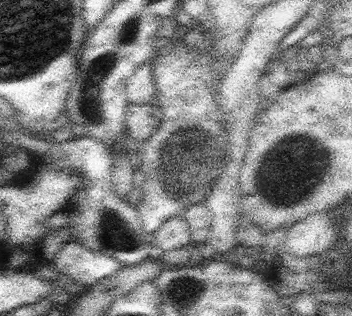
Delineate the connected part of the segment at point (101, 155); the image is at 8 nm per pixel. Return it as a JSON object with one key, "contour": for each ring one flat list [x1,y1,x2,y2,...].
{"contour":[[26,130,22,134,22,148,35,152,41,160,46,160,46,156,50,156,50,162,56,168,72,166,84,178,84,187,80,192,72,194,66,208,63,209,70,213,68,224,63,227,70,232,69,241,74,240,90,250,100,250,112,255,124,263,124,266,140,264,149,257,148,250,151,248,152,236,144,232,139,210,114,191,112,182,114,162,110,144,88,135,64,143,50,143]]}

